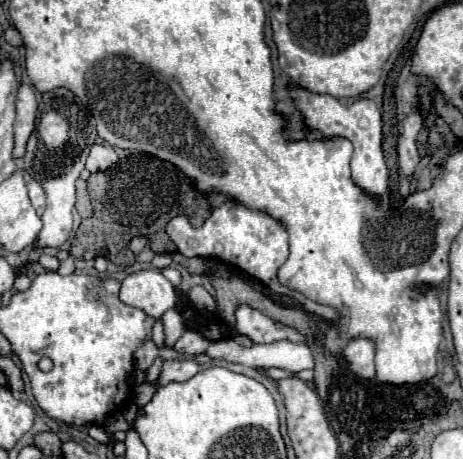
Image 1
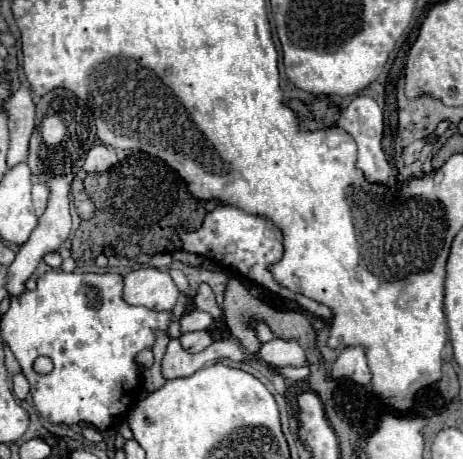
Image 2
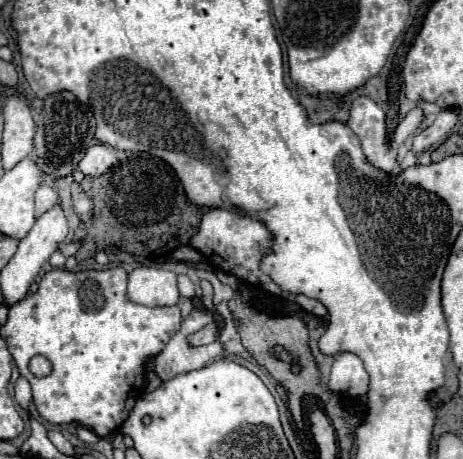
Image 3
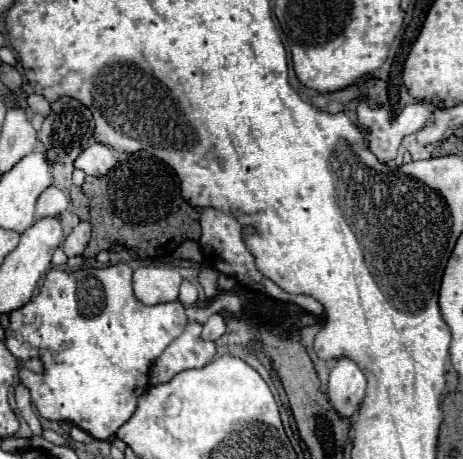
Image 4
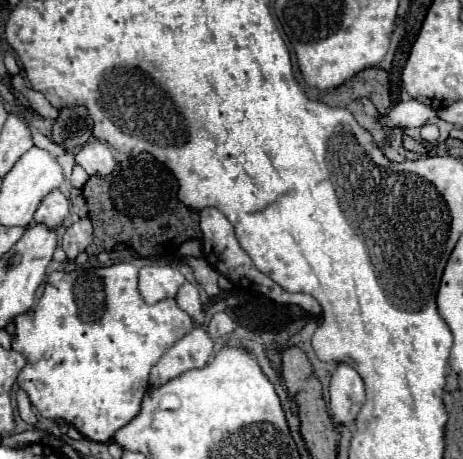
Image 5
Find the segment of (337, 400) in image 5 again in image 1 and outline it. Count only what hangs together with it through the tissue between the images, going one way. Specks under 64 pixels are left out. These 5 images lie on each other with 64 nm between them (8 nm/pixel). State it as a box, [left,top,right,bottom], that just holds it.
[342,338,374,380]

